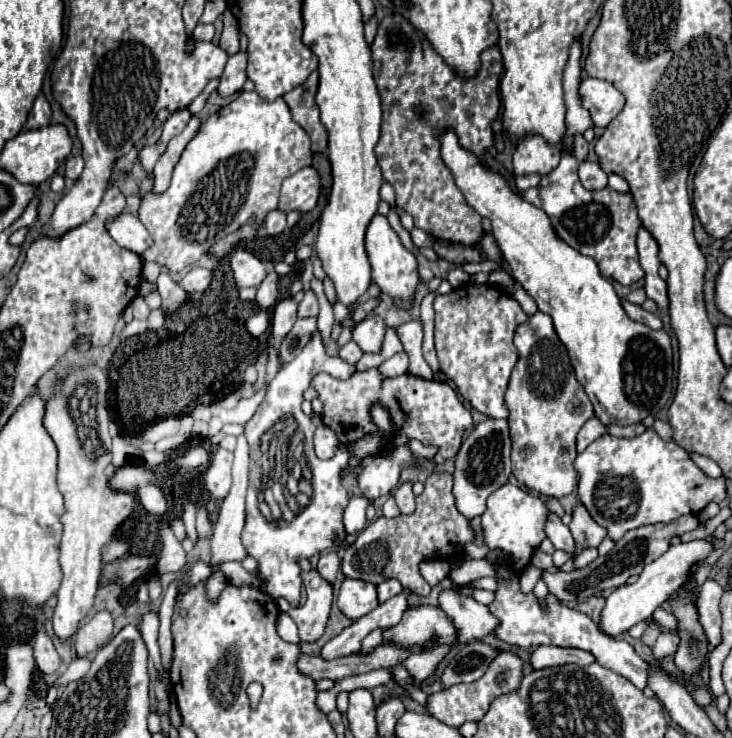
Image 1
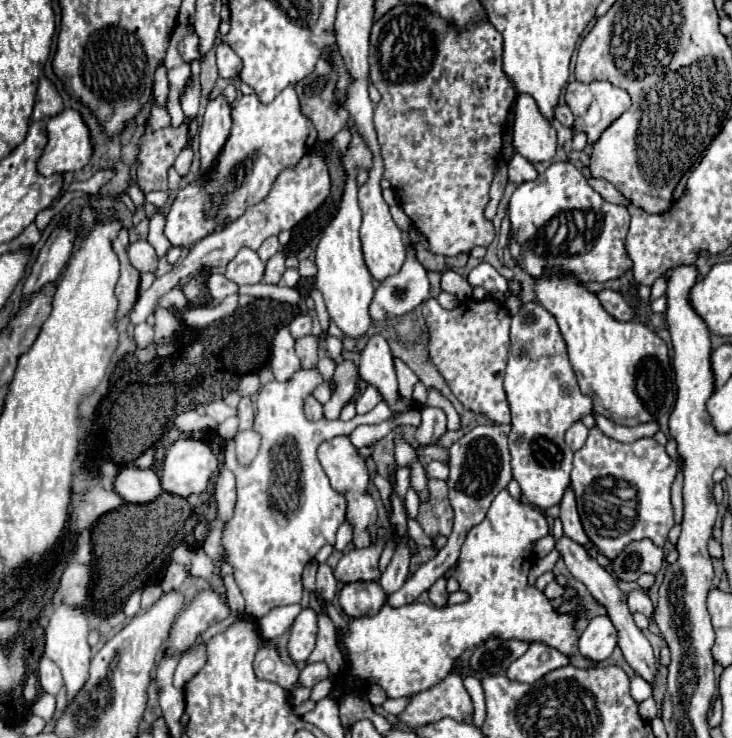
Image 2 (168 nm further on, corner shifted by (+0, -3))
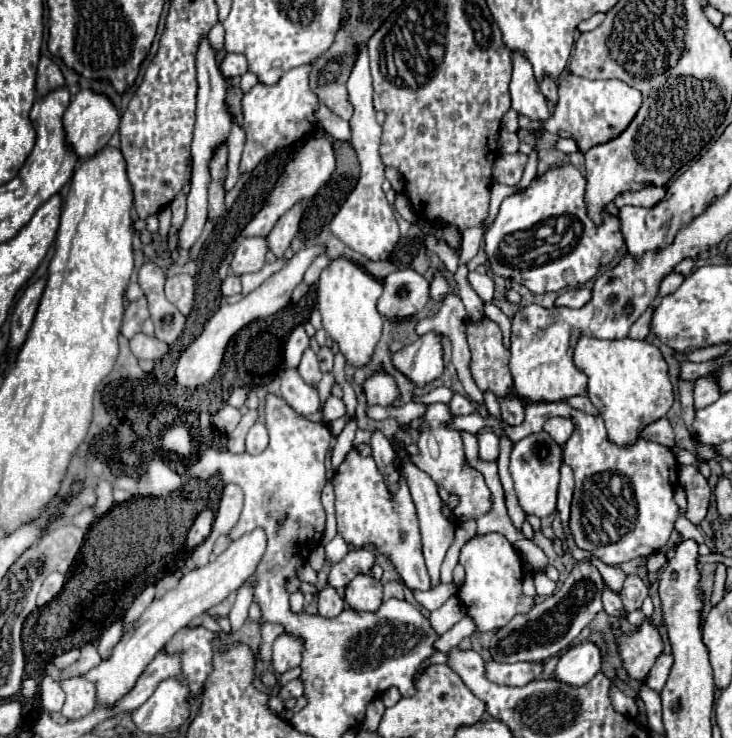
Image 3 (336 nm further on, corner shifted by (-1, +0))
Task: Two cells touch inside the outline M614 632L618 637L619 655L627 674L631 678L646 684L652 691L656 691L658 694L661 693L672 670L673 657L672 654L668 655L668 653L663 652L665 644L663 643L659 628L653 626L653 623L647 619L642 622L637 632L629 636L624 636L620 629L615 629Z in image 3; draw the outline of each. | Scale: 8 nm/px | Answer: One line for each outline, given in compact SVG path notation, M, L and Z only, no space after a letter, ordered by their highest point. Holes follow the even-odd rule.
M645 620L637 632L624 636L620 629L614 630L619 642L619 655L627 674L641 683L663 652L664 643L659 628Z
M662 652L657 657L656 662L642 683L646 684L652 691L656 691L658 694L661 693L664 685L666 685L667 677L669 677L670 671L672 670L672 665L672 654L668 655L668 653Z

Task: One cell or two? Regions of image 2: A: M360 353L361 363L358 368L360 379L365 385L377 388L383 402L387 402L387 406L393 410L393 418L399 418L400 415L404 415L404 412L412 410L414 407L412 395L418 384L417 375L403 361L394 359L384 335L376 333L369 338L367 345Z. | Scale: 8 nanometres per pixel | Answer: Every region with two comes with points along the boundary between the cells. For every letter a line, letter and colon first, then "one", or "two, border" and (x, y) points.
A: two, border (394, 359), (393, 365), (398, 391), (403, 397), (411, 399)

